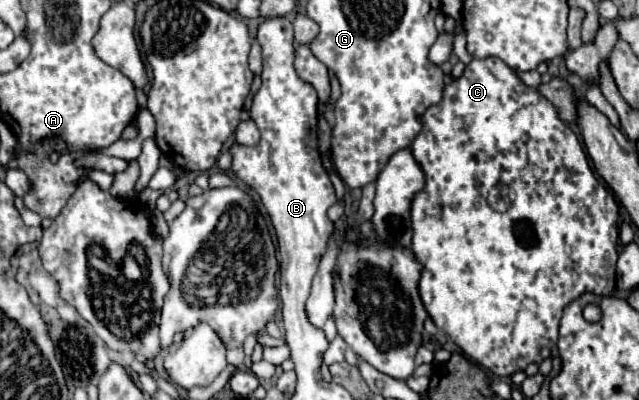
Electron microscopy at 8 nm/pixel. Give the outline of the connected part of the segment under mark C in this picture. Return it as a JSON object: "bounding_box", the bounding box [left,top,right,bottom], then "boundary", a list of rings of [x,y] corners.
{"bounding_box":[412,57,620,377],"boundary":[[[498,57],[472,59],[464,69],[462,77],[452,81],[444,89],[444,99],[432,105],[422,117],[422,131],[412,143],[412,153],[426,173],[426,187],[412,201],[412,251],[416,259],[424,265],[420,277],[420,297],[426,311],[438,329],[444,329],[452,341],[464,351],[466,357],[476,361],[494,377],[512,377],[516,371],[524,371],[530,363],[542,363],[552,355],[558,343],[558,321],[566,303],[574,301],[582,293],[594,293],[600,297],[610,297],[616,293],[616,261],[618,261],[618,215],[620,207],[614,193],[602,185],[592,173],[584,149],[574,135],[574,131],[558,119],[554,105],[544,99],[536,89],[524,85],[518,75]]]}

